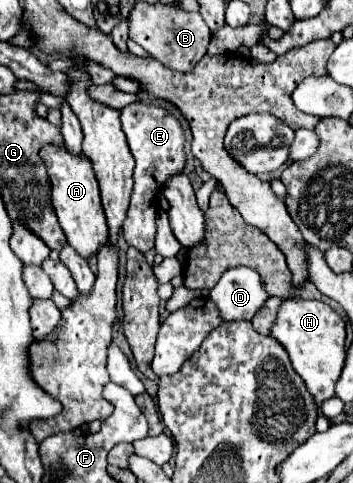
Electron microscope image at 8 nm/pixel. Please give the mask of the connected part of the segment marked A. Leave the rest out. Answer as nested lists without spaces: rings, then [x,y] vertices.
[[[43,146],[41,158],[49,172],[51,190],[53,190],[51,194],[53,208],[67,236],[67,244],[73,246],[85,260],[97,256],[99,248],[109,244],[109,228],[107,228],[105,212],[101,208],[97,180],[95,174],[91,172],[91,162],[85,156],[71,156],[67,148],[55,148],[55,146]]]

